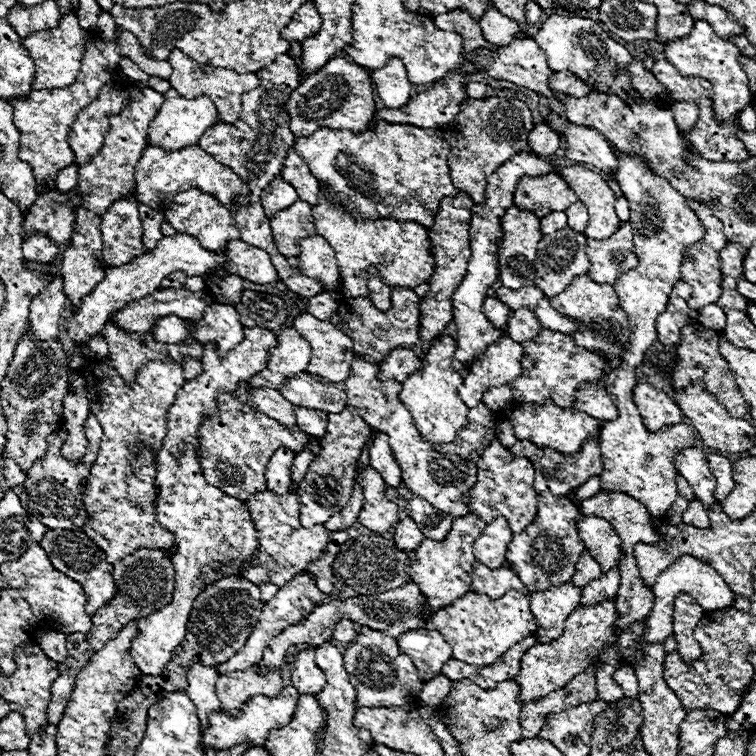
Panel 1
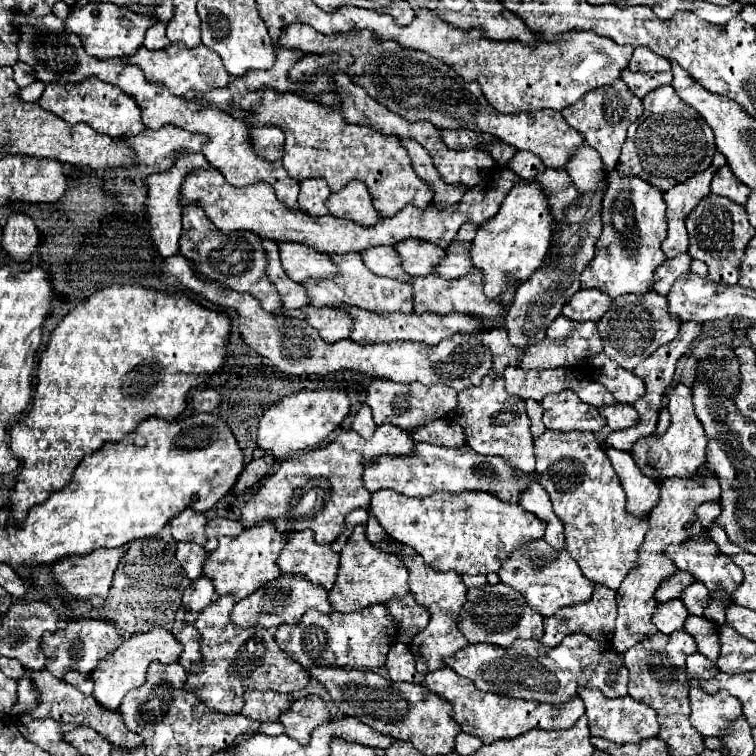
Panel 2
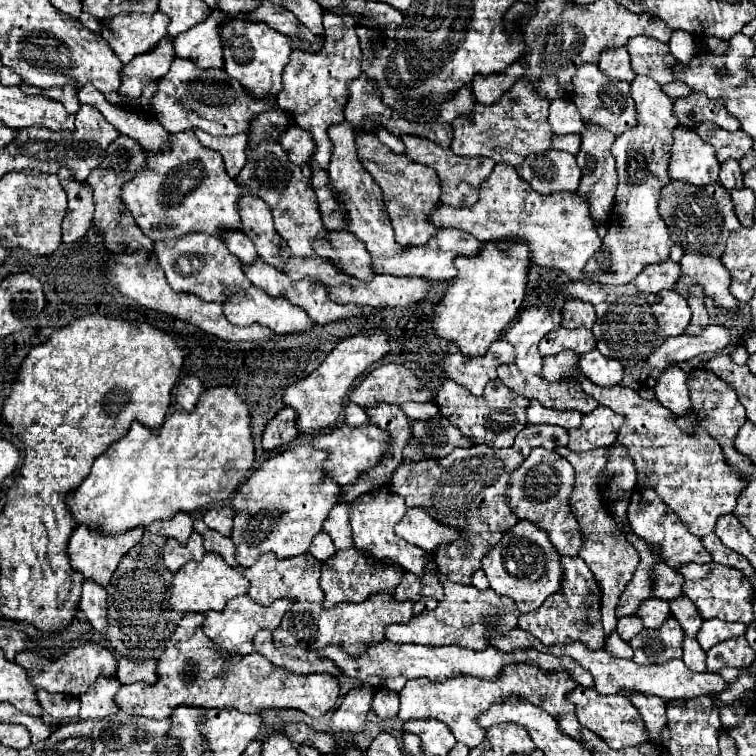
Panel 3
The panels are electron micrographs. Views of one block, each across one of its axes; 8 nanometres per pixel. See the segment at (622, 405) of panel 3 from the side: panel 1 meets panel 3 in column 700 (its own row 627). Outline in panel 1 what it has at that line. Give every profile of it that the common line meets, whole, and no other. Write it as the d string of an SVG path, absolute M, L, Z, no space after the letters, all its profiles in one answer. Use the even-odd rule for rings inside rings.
M508 590L498 600L470 592L458 598L452 606L438 610L434 618L428 620L428 628L440 630L440 634L448 638L448 644L454 648L452 658L474 666L488 666L510 650L520 638L526 638L538 630L528 602L530 598L518 590Z

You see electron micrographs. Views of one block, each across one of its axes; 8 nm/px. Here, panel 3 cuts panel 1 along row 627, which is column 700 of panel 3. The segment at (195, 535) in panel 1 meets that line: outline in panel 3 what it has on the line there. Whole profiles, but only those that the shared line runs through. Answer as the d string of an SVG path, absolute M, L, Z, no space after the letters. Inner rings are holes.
M676 128L672 156L668 166L670 178L694 186L708 186L718 182L720 164L716 162L714 148L706 144L696 132Z

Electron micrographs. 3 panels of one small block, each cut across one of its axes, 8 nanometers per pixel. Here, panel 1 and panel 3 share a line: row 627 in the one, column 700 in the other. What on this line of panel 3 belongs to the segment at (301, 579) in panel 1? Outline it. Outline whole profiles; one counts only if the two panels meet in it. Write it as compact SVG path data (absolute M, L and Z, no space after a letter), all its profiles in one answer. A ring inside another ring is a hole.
M686 252L680 260L680 266L682 266L682 276L676 284L678 292L688 292L688 288L700 286L706 298L712 300L716 306L728 312L738 312L740 302L730 294L732 276L722 266L720 260L714 260L712 256Z

